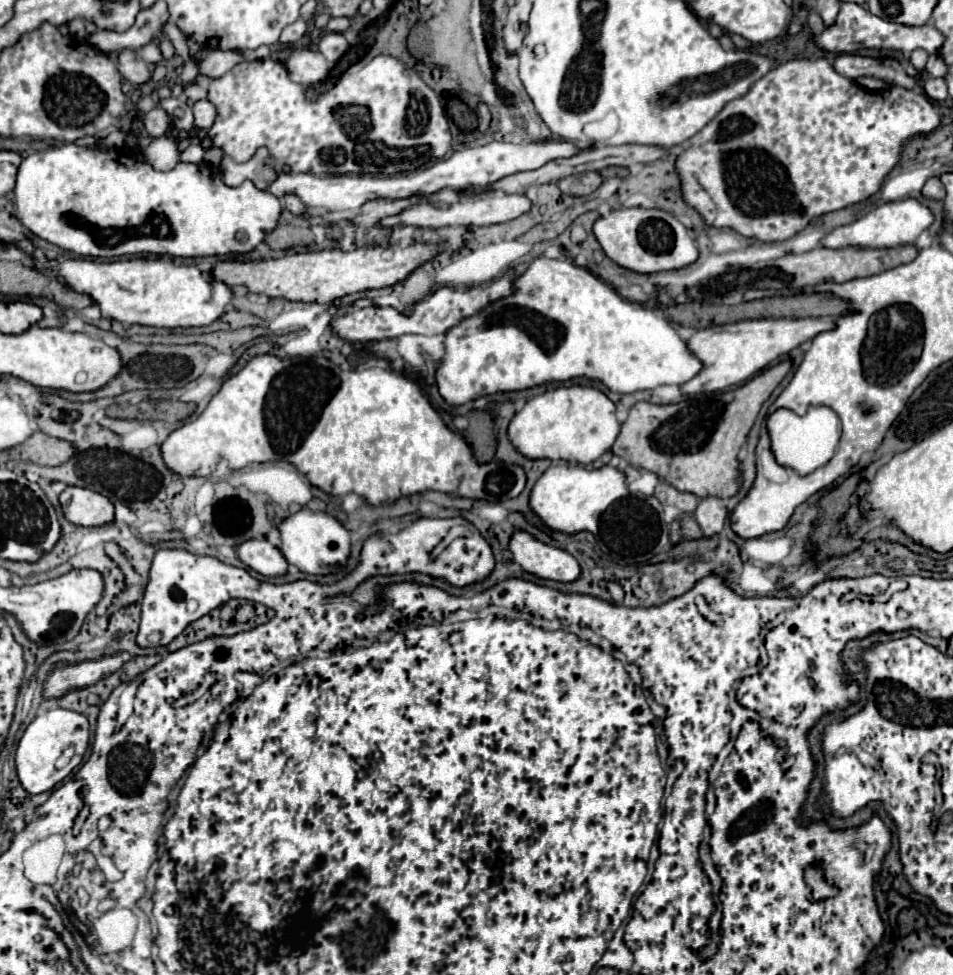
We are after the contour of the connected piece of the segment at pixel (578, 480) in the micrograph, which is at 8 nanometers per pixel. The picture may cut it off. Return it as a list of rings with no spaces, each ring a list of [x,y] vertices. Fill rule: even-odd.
[[[552,464],[534,484],[530,506],[532,510],[552,528],[566,534],[574,534],[580,530],[588,530],[592,534],[600,532],[600,520],[604,520],[604,512],[616,504],[616,500],[624,500],[630,496],[626,488],[626,474],[614,466],[590,468],[582,464]]]

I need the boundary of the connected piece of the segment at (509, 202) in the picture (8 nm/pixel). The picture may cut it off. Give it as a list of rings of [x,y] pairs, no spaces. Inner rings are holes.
[[[496,192],[490,196],[480,196],[472,200],[458,200],[454,204],[444,204],[444,202],[418,202],[410,208],[404,208],[402,212],[394,216],[382,218],[378,224],[382,228],[444,228],[444,226],[492,226],[500,222],[514,220],[522,214],[526,214],[532,208],[532,200],[524,194],[504,194]]]

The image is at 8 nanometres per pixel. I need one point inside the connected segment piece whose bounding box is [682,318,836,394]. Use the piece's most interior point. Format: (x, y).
(731, 354)

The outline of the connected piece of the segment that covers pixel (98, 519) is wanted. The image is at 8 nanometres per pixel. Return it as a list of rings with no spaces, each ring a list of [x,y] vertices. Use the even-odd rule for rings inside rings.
[[[68,486],[60,494],[64,516],[78,526],[102,526],[114,520],[114,504],[100,492]]]

